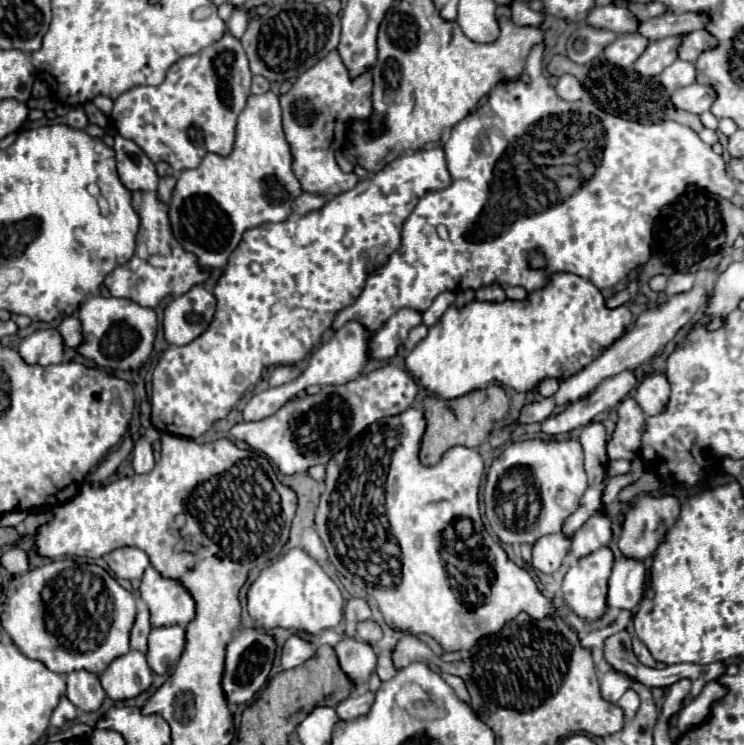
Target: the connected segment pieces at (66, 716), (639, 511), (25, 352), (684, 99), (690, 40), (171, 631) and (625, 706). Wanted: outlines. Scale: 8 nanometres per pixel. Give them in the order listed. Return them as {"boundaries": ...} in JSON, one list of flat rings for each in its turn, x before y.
{"boundaries":[[[62,696,60,702,58,702,58,706,54,708,54,714,50,718,50,724,56,726,56,728,62,728,68,720,74,720,76,714,78,714,76,712,76,706,72,706,72,702,68,702,66,696]],[[642,496,636,502,636,506,632,506,626,514,620,544,618,544,622,554,630,558,640,558,640,560,652,556,656,548,664,542,666,532,676,524,678,516,680,516,680,500,676,496,660,496,660,498]],[[54,328,38,330,22,340,18,352,28,364,58,364,64,356,64,342,60,338,60,332]],[[690,84,684,88,678,88,672,94,672,102,676,108,692,112,692,114,702,114,706,110,710,110,710,106,716,100,716,92,712,86,704,86,704,84]],[[696,30,696,32,690,32,690,34,684,34,684,40,682,40,682,46,678,50,678,56,682,60,688,60,688,62,696,62,696,58,706,52,706,50,712,50,718,46,718,40,708,32,708,30]],[[164,626,152,628,148,634,148,666,156,674,164,674,170,666,174,666,184,650,184,628,180,626]],[[626,690,624,696,618,700,618,706,624,710,626,718,632,718,632,714,636,714,636,710,640,706,640,698,634,690]]]}

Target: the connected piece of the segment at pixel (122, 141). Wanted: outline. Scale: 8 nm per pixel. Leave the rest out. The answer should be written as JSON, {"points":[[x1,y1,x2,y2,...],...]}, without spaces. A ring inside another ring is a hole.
{"points":[[116,136,114,144,116,152,116,168,120,182,130,190,156,190,158,188,158,174,152,160,144,154,140,146,124,136]]}

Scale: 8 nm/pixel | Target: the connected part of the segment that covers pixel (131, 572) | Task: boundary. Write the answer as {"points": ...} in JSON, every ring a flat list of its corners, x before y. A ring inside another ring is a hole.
{"points":[[130,546,108,552,104,560,108,562,110,570,118,578,126,578,126,580,140,580,144,570,150,566,146,552,142,552,140,548,130,548]]}

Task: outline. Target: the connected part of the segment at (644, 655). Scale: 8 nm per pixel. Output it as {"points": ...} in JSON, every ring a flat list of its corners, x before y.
{"points":[[634,638,634,640,632,640,632,646,634,646,634,654,636,654,636,658,638,658,644,666,656,666,656,662,654,662,654,658,652,658,650,650,644,646,644,642,642,642,642,640]]}

